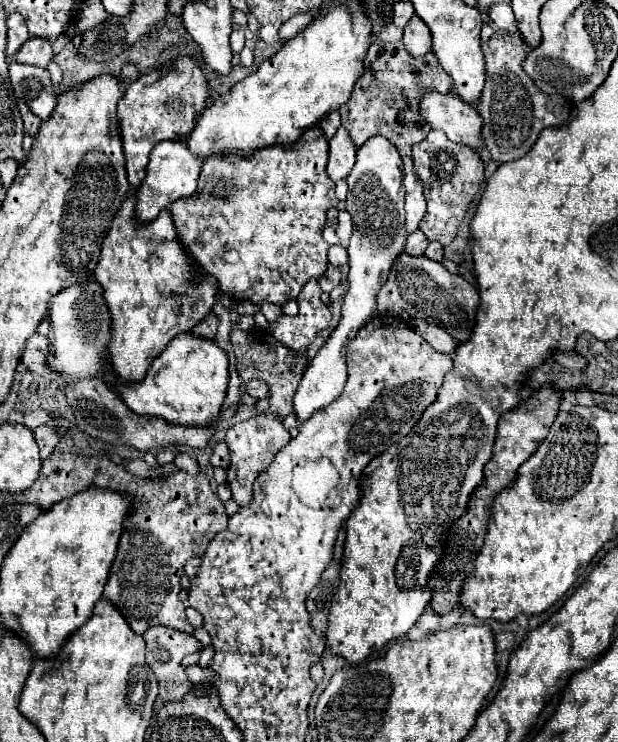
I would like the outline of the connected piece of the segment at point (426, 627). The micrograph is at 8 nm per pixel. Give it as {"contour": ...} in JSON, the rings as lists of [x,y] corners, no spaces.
{"contour":[[[424,611],[420,615],[420,619],[416,621],[416,629],[420,631],[438,630],[440,624],[440,615],[434,613],[434,611]]]}

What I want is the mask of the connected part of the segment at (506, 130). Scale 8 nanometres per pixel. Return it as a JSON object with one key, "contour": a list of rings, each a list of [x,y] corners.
{"contour":[[[496,31],[490,41],[482,45],[488,79],[476,109],[484,121],[484,145],[490,151],[492,159],[498,163],[508,163],[524,157],[546,127],[564,125],[570,117],[570,101],[562,99],[560,95],[546,95],[538,91],[538,87],[534,87],[534,81],[530,81],[530,77],[520,69],[526,49],[528,47],[522,43],[520,35],[508,35],[506,31]]]}

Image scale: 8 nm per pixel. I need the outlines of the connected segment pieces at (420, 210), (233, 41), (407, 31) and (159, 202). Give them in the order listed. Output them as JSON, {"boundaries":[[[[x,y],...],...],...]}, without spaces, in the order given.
{"boundaries":[[[[410,155],[404,159],[404,187],[406,187],[406,231],[412,233],[418,229],[420,219],[426,213],[426,199],[422,195],[422,183],[414,171]]],[[[235,29],[230,35],[230,46],[233,53],[240,53],[242,47],[245,46],[245,36],[244,31],[241,29]]],[[[412,15],[410,23],[404,27],[402,41],[404,41],[406,49],[410,51],[410,55],[414,55],[414,57],[422,57],[432,51],[432,33],[418,15]]],[[[164,139],[162,143],[158,143],[146,167],[146,179],[136,191],[136,217],[140,221],[152,221],[158,217],[162,209],[174,203],[174,199],[192,195],[196,191],[196,183],[200,177],[200,167],[202,167],[200,155],[194,155],[184,139]]]]}

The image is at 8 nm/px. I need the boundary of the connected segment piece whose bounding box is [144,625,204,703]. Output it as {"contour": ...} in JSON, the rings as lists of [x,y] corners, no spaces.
{"contour":[[[150,627],[150,631],[144,633],[146,639],[146,663],[152,667],[158,685],[160,685],[160,697],[164,703],[168,701],[176,701],[182,699],[182,695],[186,695],[192,688],[192,683],[188,680],[187,675],[182,667],[182,659],[190,653],[200,653],[202,651],[202,643],[190,635],[190,633],[182,633],[182,631],[174,631],[170,627]]]}

